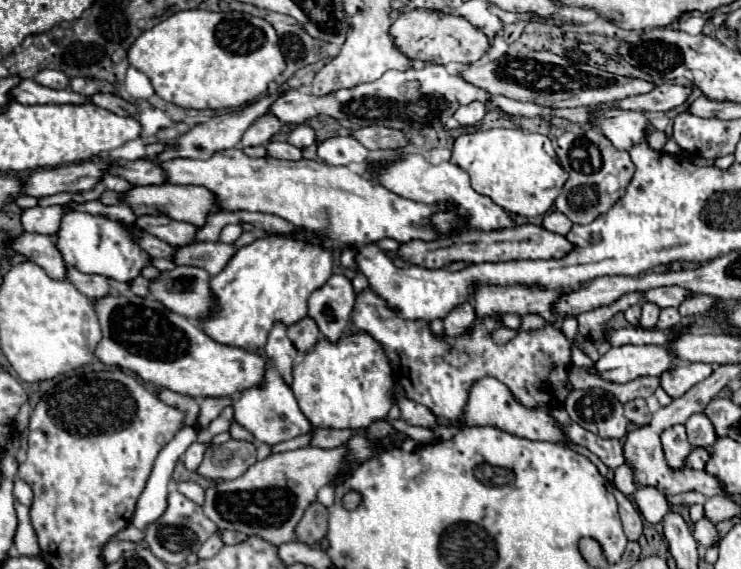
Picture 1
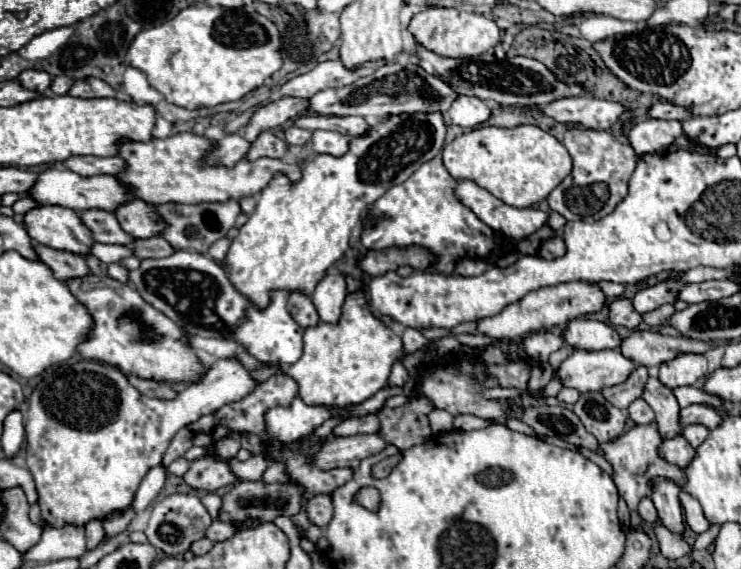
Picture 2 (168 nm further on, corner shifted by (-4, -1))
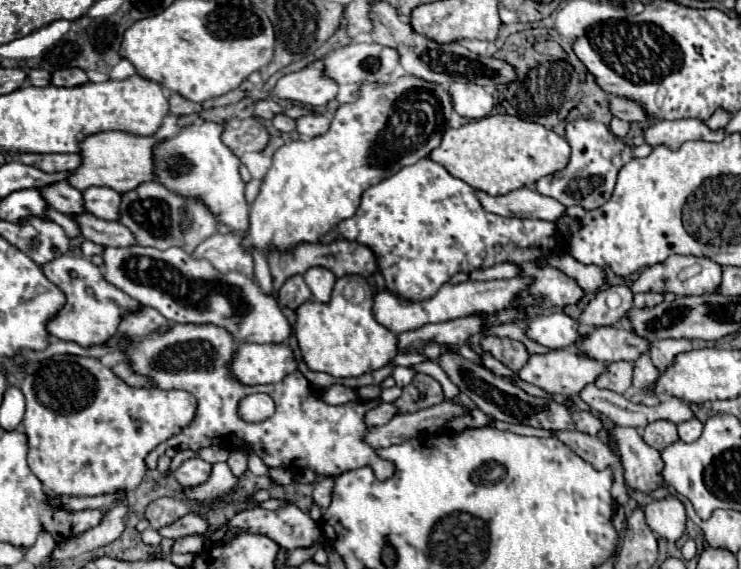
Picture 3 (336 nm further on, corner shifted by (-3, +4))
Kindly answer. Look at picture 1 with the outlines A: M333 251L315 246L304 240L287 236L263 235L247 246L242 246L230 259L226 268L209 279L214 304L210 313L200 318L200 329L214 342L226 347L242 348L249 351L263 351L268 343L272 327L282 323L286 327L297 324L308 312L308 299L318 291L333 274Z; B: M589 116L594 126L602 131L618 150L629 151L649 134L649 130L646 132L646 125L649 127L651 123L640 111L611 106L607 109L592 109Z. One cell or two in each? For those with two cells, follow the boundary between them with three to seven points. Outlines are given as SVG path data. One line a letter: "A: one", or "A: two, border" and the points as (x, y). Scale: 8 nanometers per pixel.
A: one
B: one

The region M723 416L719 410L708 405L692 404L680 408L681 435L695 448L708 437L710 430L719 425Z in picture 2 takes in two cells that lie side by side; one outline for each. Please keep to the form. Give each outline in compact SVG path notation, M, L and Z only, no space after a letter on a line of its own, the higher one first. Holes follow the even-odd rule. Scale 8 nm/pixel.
M692 404L687 407L680 408L679 425L681 428L688 425L700 424L712 430L719 425L723 416L719 410L708 405Z
M693 424L681 428L681 435L684 436L684 439L690 443L690 446L695 448L708 437L710 430L704 425Z

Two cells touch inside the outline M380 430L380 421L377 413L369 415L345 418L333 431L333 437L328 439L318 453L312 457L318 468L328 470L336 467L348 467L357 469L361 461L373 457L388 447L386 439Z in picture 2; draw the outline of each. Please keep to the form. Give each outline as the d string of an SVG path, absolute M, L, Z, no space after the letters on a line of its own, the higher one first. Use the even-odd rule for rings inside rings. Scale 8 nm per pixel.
M377 413L345 418L333 431L333 437L346 437L359 434L377 433L380 430L380 421Z
M382 433L332 437L312 457L318 468L328 470L336 467L357 469L361 461L373 457L388 447Z

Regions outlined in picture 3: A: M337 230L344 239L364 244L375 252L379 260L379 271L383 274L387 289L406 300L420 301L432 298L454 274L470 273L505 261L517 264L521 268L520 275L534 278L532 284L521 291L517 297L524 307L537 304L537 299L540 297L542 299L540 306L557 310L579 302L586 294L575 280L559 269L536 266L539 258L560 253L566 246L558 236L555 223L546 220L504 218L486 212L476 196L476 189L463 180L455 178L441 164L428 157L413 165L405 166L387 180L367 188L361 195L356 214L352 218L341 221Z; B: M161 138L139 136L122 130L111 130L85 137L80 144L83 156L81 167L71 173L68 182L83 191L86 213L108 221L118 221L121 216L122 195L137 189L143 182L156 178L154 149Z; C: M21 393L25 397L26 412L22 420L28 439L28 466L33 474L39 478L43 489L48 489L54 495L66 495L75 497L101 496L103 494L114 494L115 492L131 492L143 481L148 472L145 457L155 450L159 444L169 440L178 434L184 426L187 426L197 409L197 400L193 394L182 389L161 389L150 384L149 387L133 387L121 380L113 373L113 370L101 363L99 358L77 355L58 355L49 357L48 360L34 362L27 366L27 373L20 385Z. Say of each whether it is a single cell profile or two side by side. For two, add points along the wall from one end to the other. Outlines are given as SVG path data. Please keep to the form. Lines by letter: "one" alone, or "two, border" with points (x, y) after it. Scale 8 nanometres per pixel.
A: one
B: two, border (83, 191), (87, 187), (105, 186), (118, 191), (121, 195)
C: one

